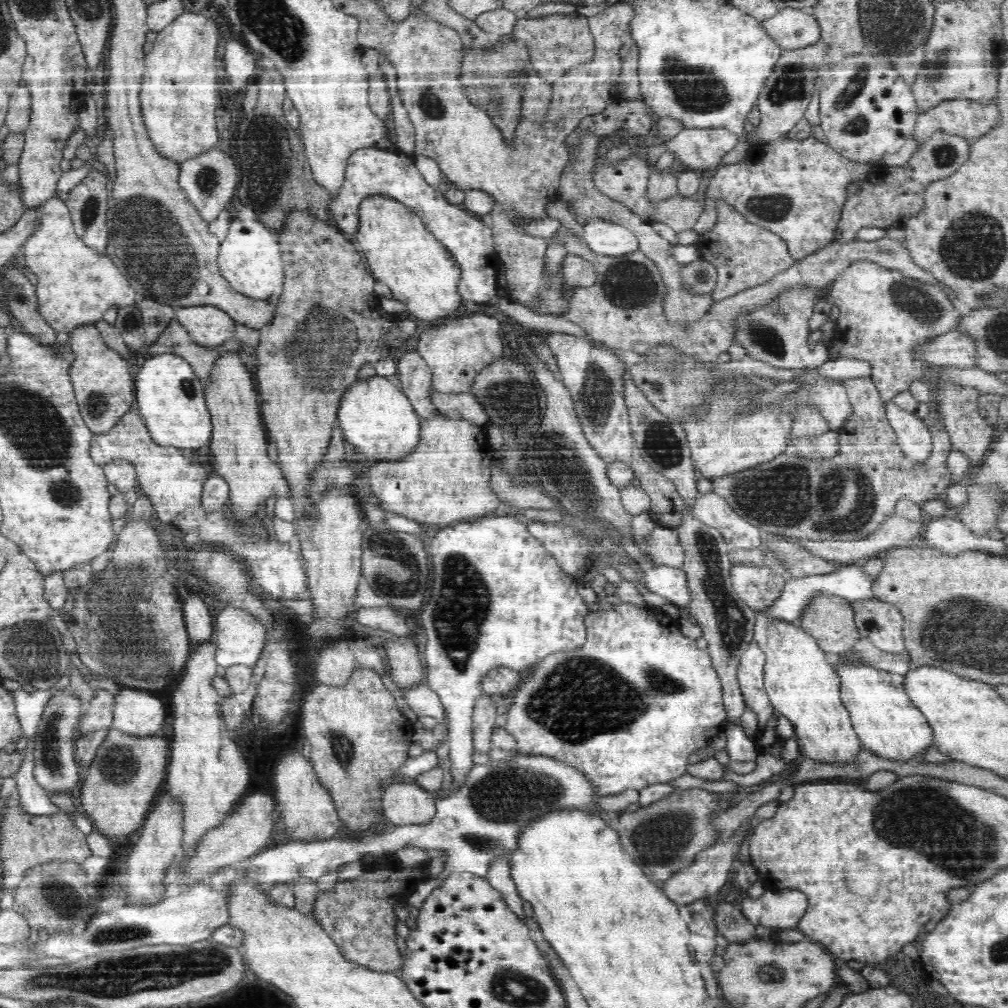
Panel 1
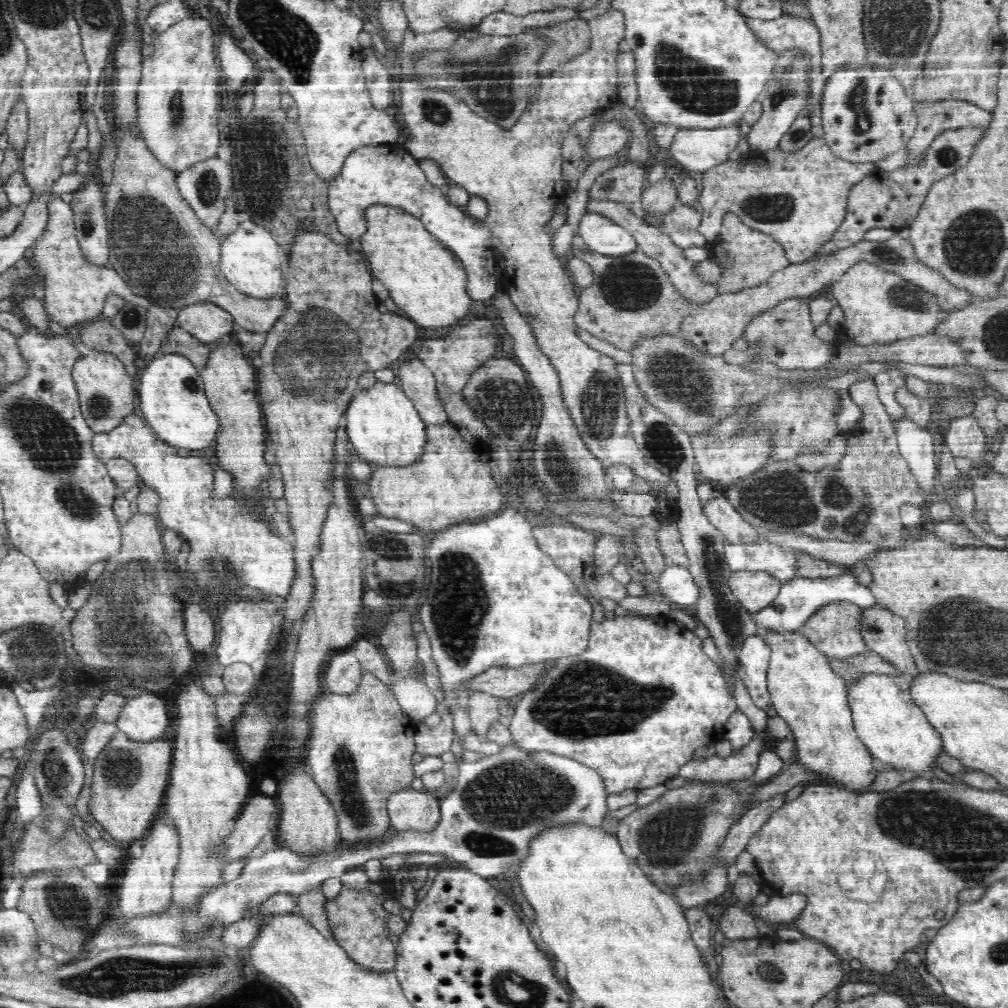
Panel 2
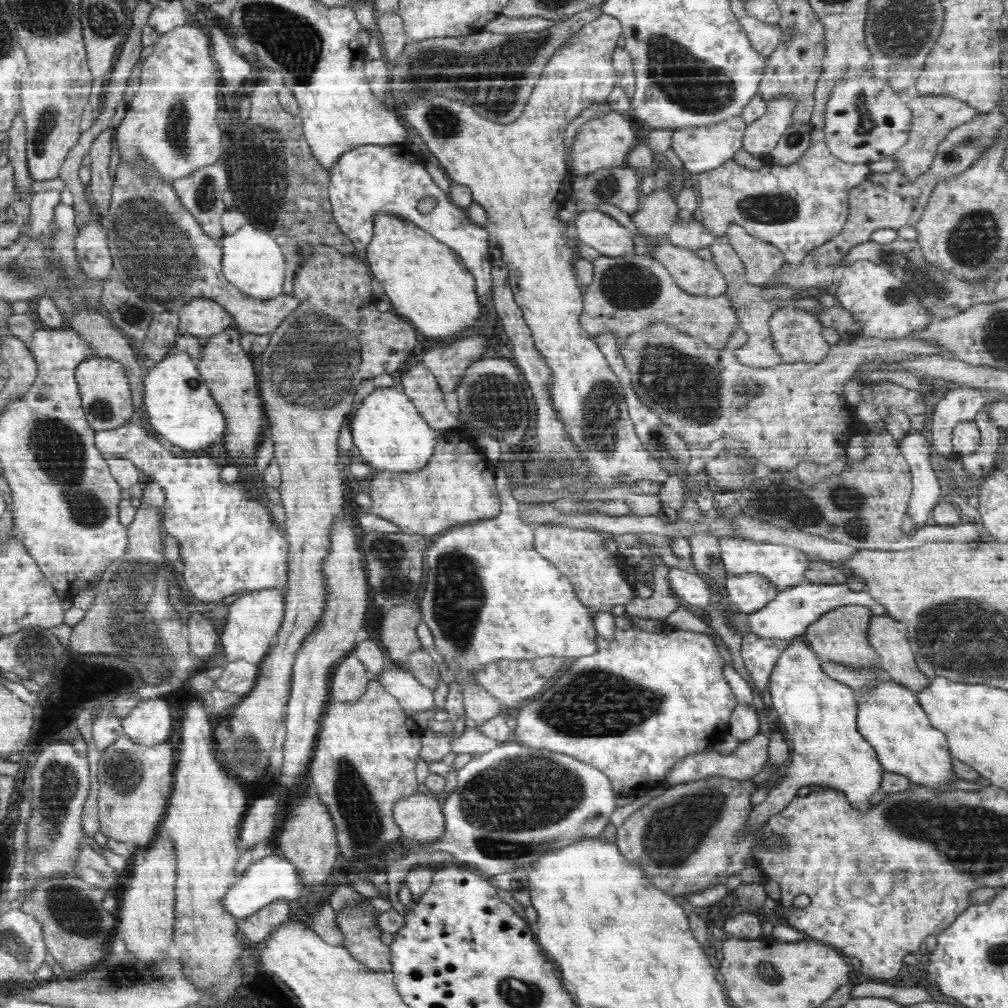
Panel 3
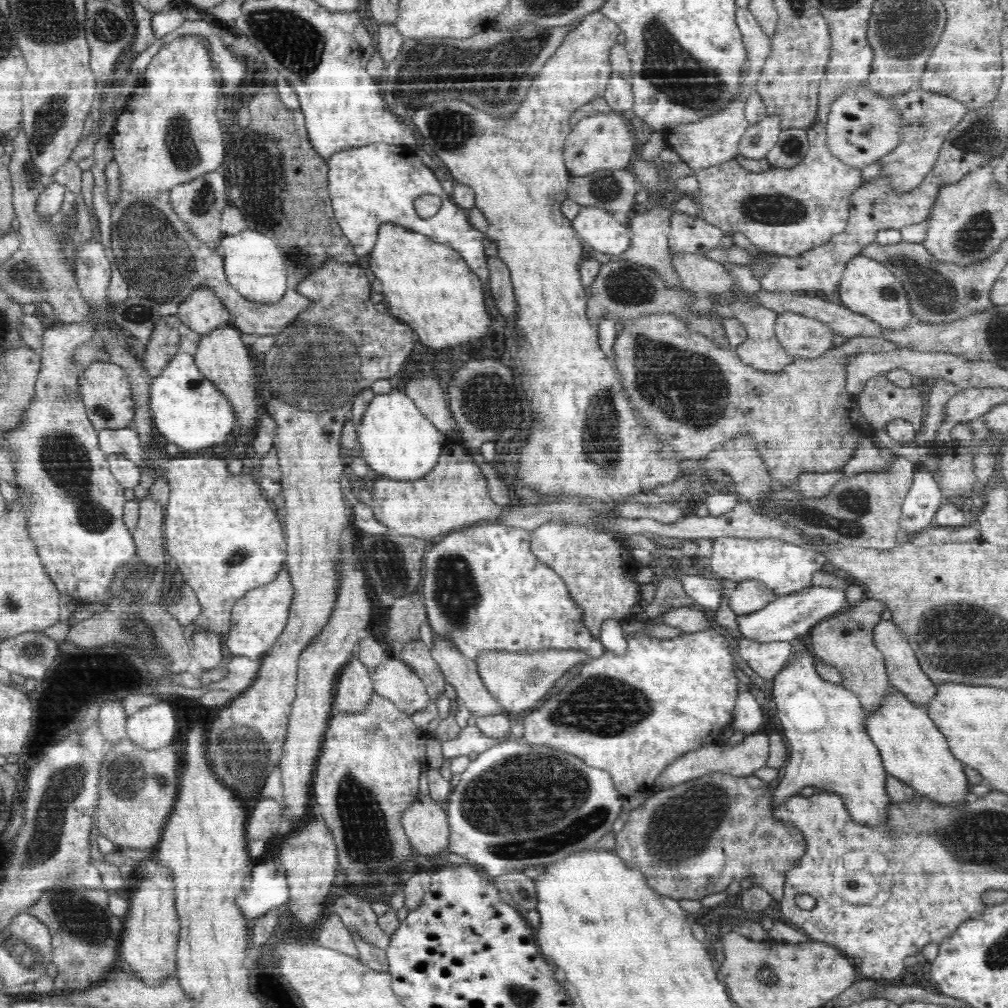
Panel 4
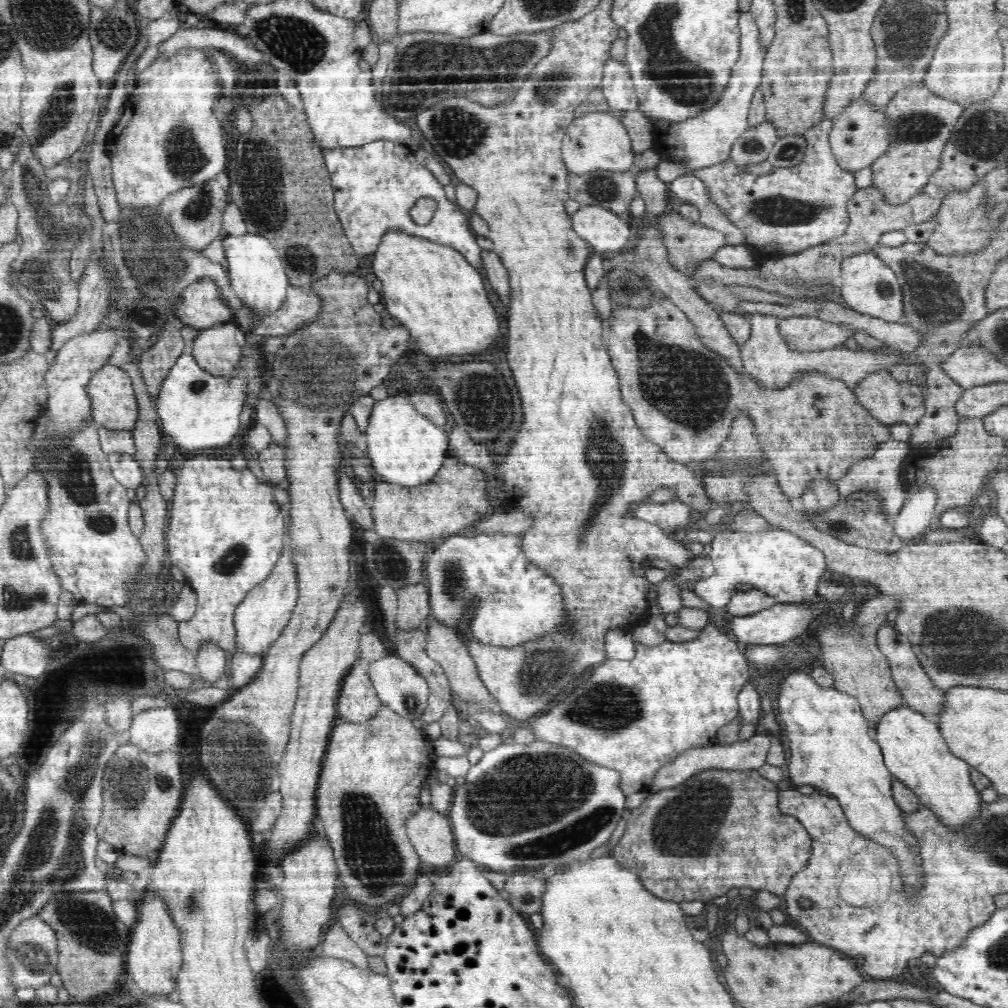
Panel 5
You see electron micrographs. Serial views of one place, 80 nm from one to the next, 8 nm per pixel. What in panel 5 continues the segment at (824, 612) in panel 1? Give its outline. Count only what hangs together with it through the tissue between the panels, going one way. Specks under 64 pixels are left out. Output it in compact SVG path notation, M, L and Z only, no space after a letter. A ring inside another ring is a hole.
M880 595L860 604L858 618L842 624L828 624L818 634L818 646L822 651L822 664L834 677L834 689L846 693L858 701L862 714L872 730L889 710L906 705L901 691L893 681L887 658L877 646L877 630L887 623L888 614L897 610L899 597Z

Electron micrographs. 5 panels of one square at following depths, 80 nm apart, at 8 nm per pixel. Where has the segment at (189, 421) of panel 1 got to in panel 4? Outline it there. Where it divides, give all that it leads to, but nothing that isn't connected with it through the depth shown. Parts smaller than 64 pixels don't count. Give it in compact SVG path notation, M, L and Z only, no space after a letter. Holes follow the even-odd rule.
M189 353L175 354L160 376L150 383L150 410L155 429L180 450L198 450L220 442L230 442L236 414L232 402L201 373Z

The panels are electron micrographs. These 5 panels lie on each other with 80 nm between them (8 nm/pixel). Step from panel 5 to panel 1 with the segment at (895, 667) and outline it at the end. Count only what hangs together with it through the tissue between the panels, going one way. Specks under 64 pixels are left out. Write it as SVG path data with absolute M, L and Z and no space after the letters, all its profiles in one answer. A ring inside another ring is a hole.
M874 600L852 601L857 614L857 629L876 649L893 656L906 654L904 618L894 605Z

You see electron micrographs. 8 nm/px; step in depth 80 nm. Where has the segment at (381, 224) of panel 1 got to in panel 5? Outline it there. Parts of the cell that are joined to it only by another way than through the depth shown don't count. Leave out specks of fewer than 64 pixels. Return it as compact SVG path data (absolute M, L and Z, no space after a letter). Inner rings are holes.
M388 232L373 252L372 272L382 281L386 310L418 342L428 356L464 356L482 352L496 340L498 314L488 302L484 278L450 245L439 245L422 237Z

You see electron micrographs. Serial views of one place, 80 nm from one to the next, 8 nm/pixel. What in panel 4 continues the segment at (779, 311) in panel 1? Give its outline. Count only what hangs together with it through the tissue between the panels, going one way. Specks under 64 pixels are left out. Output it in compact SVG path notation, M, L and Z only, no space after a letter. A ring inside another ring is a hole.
M798 313L778 314L775 333L781 348L792 358L804 359L814 359L832 349L835 334L828 325Z

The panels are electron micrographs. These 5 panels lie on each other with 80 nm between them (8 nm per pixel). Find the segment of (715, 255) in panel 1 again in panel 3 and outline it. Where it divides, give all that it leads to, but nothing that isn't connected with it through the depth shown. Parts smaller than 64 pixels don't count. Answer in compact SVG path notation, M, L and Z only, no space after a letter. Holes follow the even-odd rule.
M730 225L725 236L744 265L744 279L748 285L766 286L786 262L782 252L774 245L755 240L740 225Z

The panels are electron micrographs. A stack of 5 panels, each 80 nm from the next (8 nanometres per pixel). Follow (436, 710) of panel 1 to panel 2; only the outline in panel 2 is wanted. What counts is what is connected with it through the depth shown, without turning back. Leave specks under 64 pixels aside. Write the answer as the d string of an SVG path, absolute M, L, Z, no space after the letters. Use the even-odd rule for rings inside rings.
M395 676L393 682L390 682L388 686L405 714L408 714L416 722L436 714L436 705L440 698L430 691L420 677Z

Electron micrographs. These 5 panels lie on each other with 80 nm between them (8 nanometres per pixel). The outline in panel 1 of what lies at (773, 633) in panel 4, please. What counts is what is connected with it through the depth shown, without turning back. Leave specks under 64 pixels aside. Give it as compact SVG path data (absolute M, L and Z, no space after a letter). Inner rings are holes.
M843 565L839 570L830 574L808 575L802 578L786 579L786 584L782 588L782 594L778 600L764 610L764 615L772 621L782 621L786 625L796 625L805 616L808 606L812 604L814 598L827 594L827 596L842 597L847 601L866 601L874 600L874 591L872 588L874 580L866 572L862 571L862 567L854 565Z

